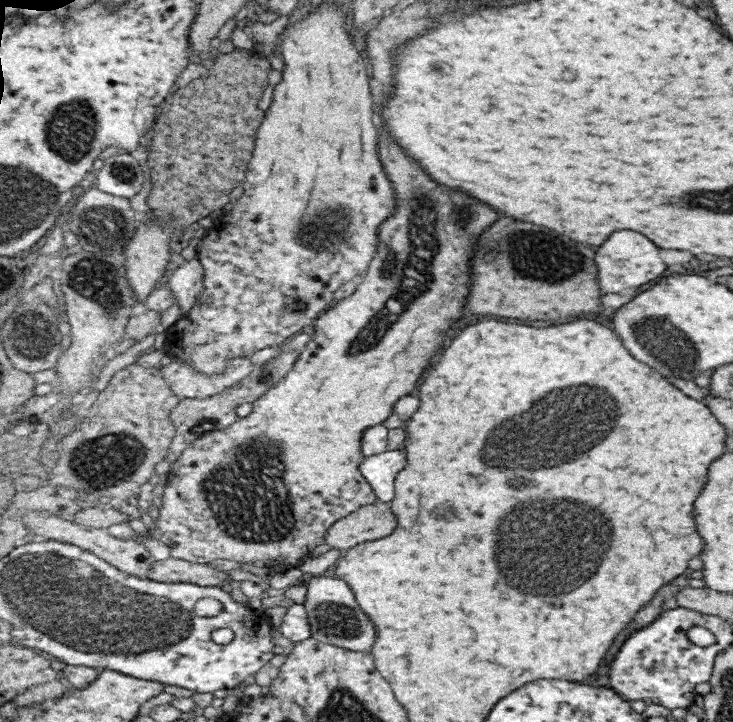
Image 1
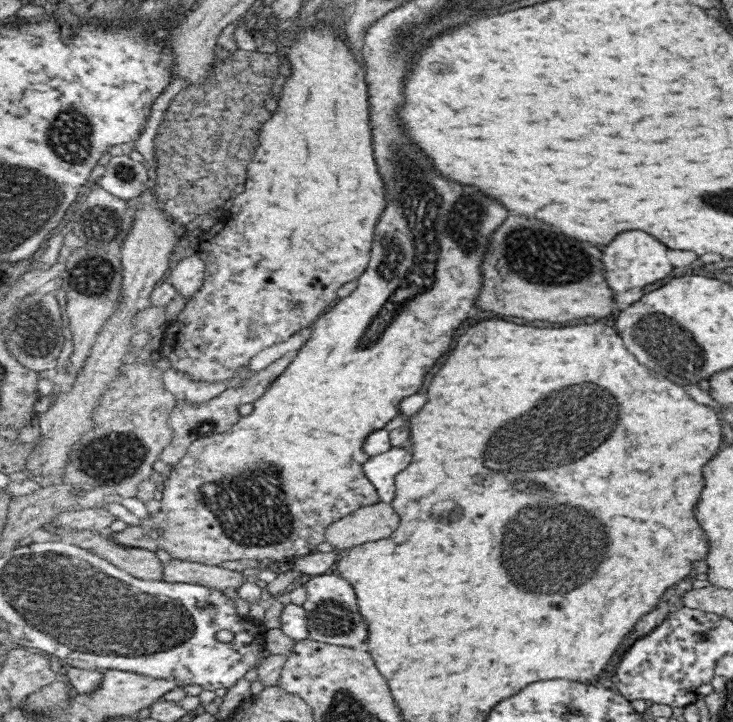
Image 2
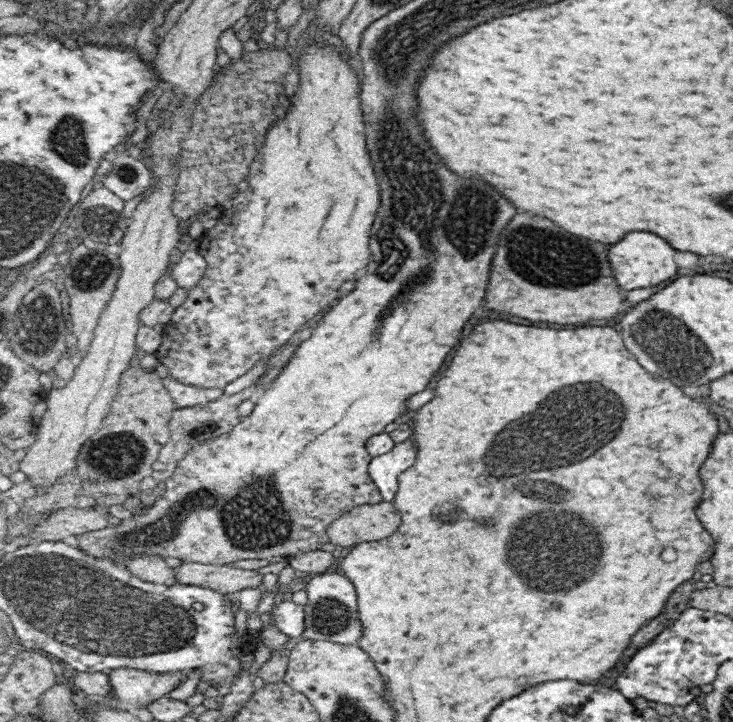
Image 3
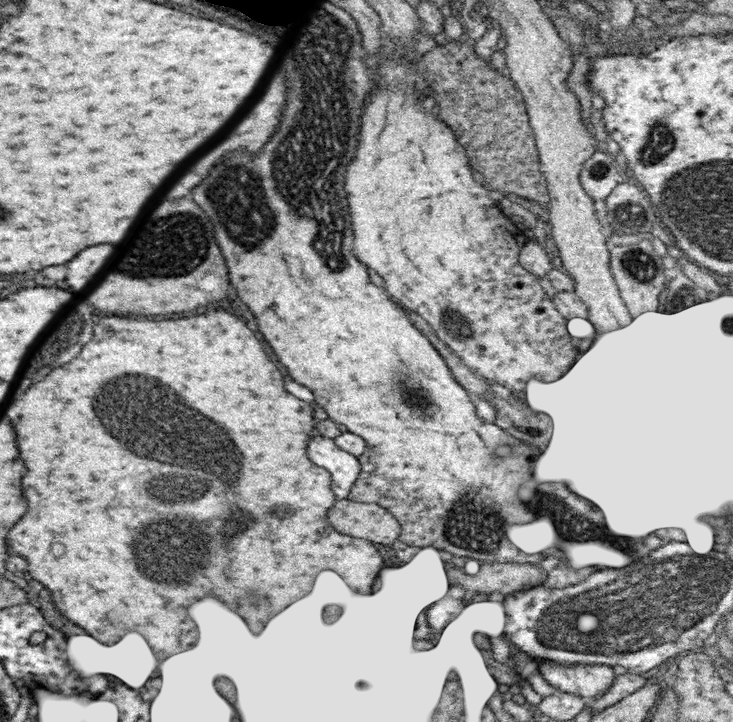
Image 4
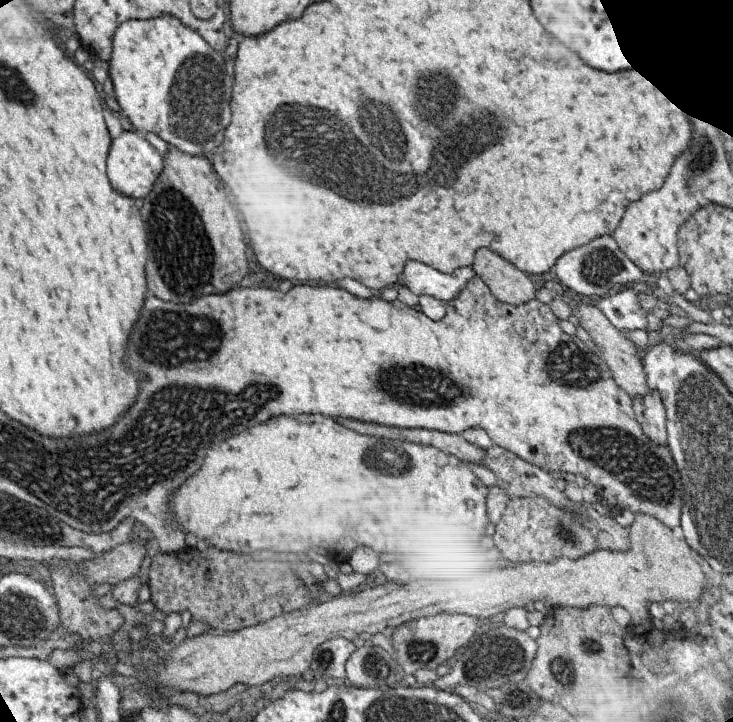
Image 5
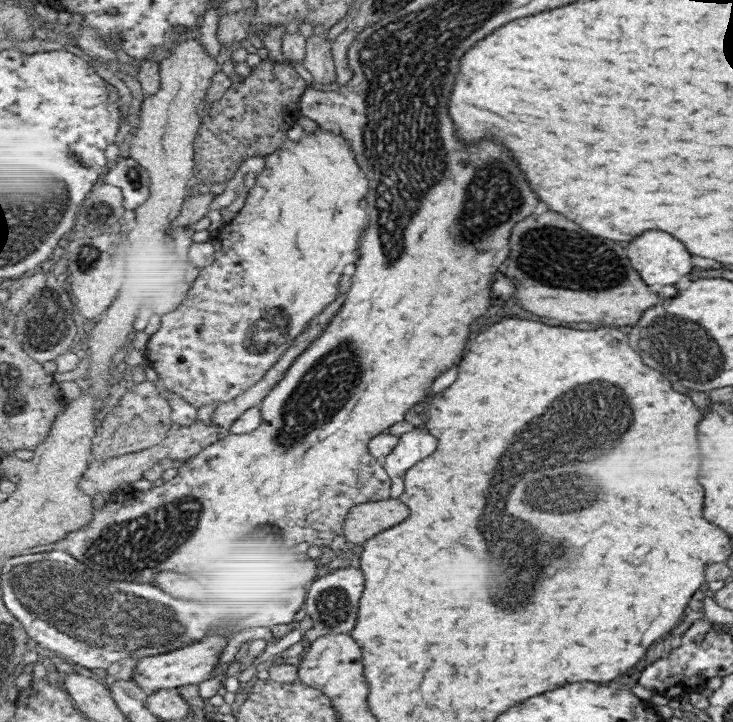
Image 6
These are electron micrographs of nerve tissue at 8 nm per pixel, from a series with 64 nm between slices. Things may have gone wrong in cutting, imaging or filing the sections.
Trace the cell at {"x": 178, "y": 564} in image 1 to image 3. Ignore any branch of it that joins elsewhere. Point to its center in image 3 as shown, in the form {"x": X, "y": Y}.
{"x": 223, "y": 579}

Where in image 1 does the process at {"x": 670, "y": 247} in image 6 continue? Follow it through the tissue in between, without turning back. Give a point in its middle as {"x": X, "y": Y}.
{"x": 630, "y": 260}

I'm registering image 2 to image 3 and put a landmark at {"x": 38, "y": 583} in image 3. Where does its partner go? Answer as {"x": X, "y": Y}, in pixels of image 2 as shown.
{"x": 38, "y": 583}

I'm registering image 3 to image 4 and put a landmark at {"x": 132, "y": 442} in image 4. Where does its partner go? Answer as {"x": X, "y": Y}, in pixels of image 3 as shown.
{"x": 593, "y": 447}

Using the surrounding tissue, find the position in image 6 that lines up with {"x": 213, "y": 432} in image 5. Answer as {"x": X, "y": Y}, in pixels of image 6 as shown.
{"x": 383, "y": 193}

